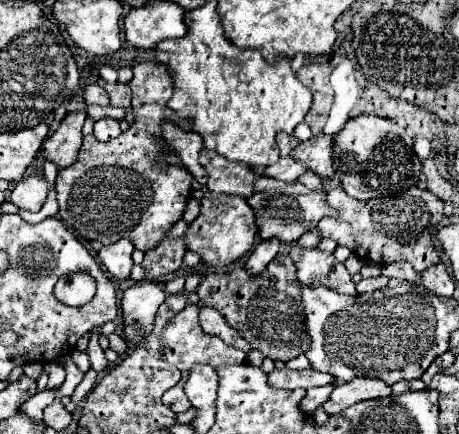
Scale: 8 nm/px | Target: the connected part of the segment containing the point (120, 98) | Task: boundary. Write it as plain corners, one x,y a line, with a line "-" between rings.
99,78
99,84
109,92
109,98
111,98
111,104
113,104
113,106
125,106
125,108
129,108
131,90
129,90
127,84
119,84
119,82
109,84
109,82
105,82
105,80
101,80
101,78

